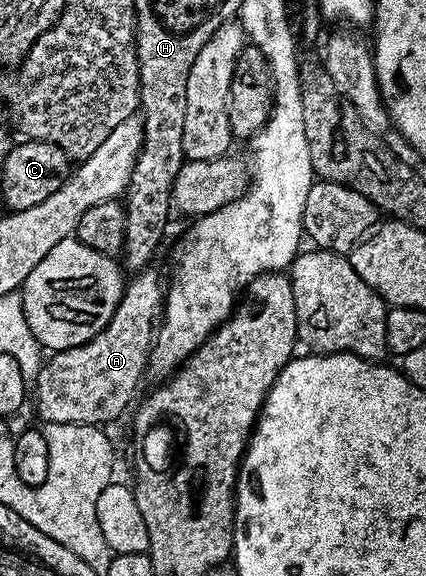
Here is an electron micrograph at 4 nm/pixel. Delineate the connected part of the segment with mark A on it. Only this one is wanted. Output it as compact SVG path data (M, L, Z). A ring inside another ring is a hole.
M142 270L132 277L133 281L130 279L126 283L125 290L121 294L121 301L119 306L113 312L113 317L111 322L107 322L107 326L103 330L99 330L99 334L95 334L95 338L91 338L83 346L75 346L74 348L68 348L62 352L54 352L42 363L41 372L38 374L35 383L31 388L31 396L37 399L37 412L42 416L42 421L45 424L51 423L85 423L85 424L94 424L98 426L108 426L107 424L111 423L112 420L117 420L125 411L130 408L134 403L133 395L137 392L137 387L141 384L141 379L146 379L147 369L149 367L149 352L153 349L153 337L161 323L161 317L163 315L163 305L165 303L165 289L166 285L163 283L163 280L160 280L157 276L152 276L152 271Z

